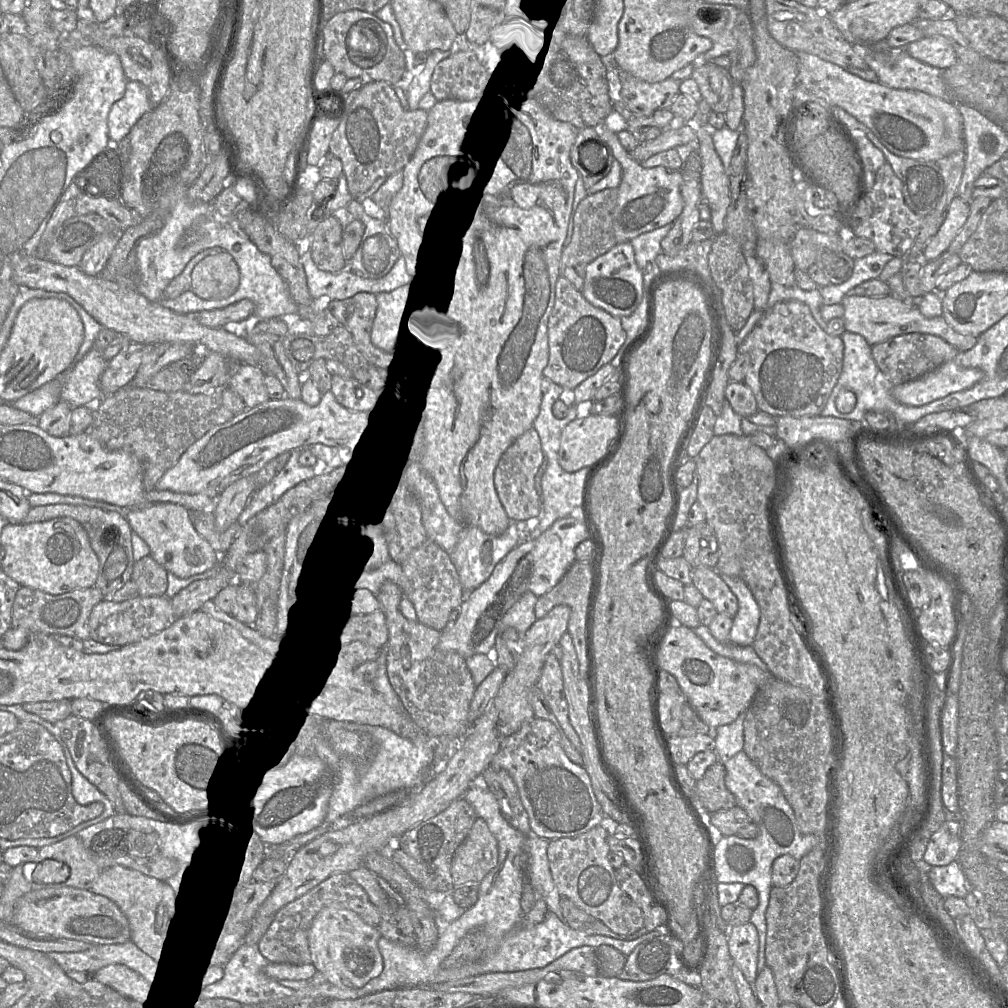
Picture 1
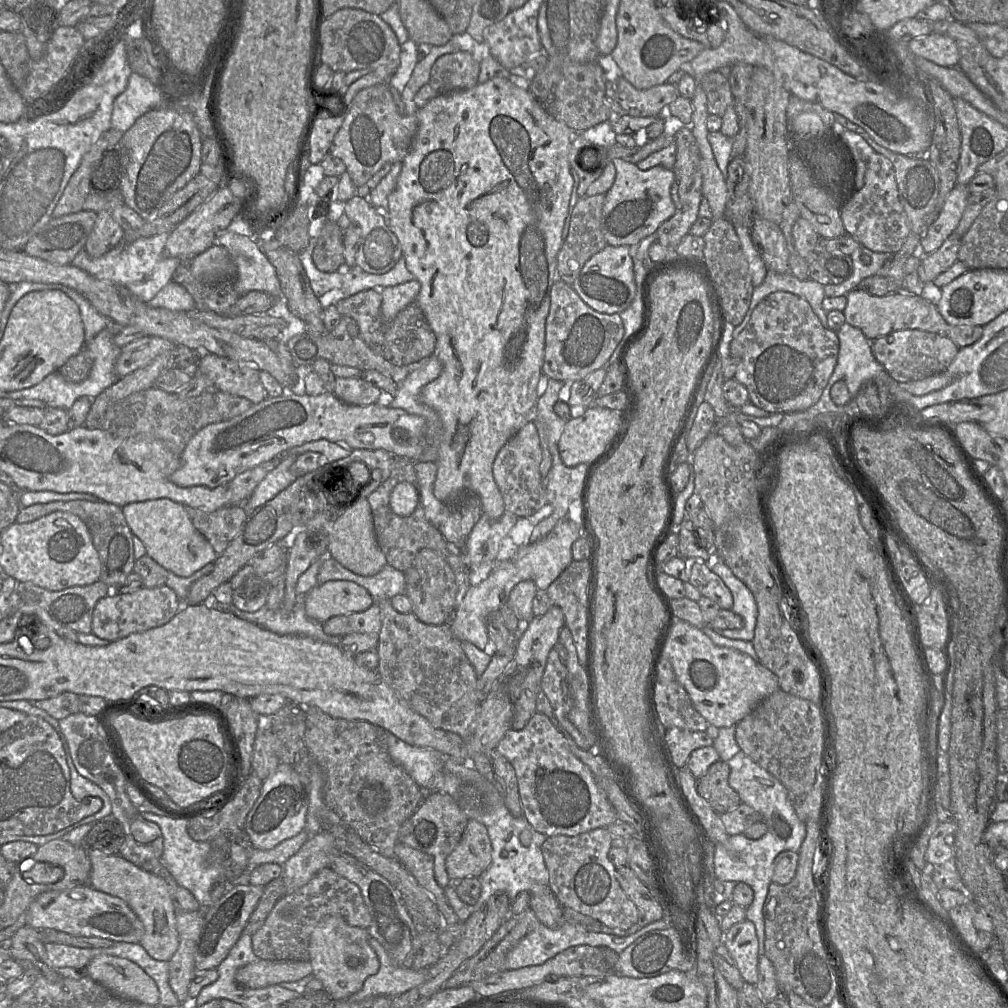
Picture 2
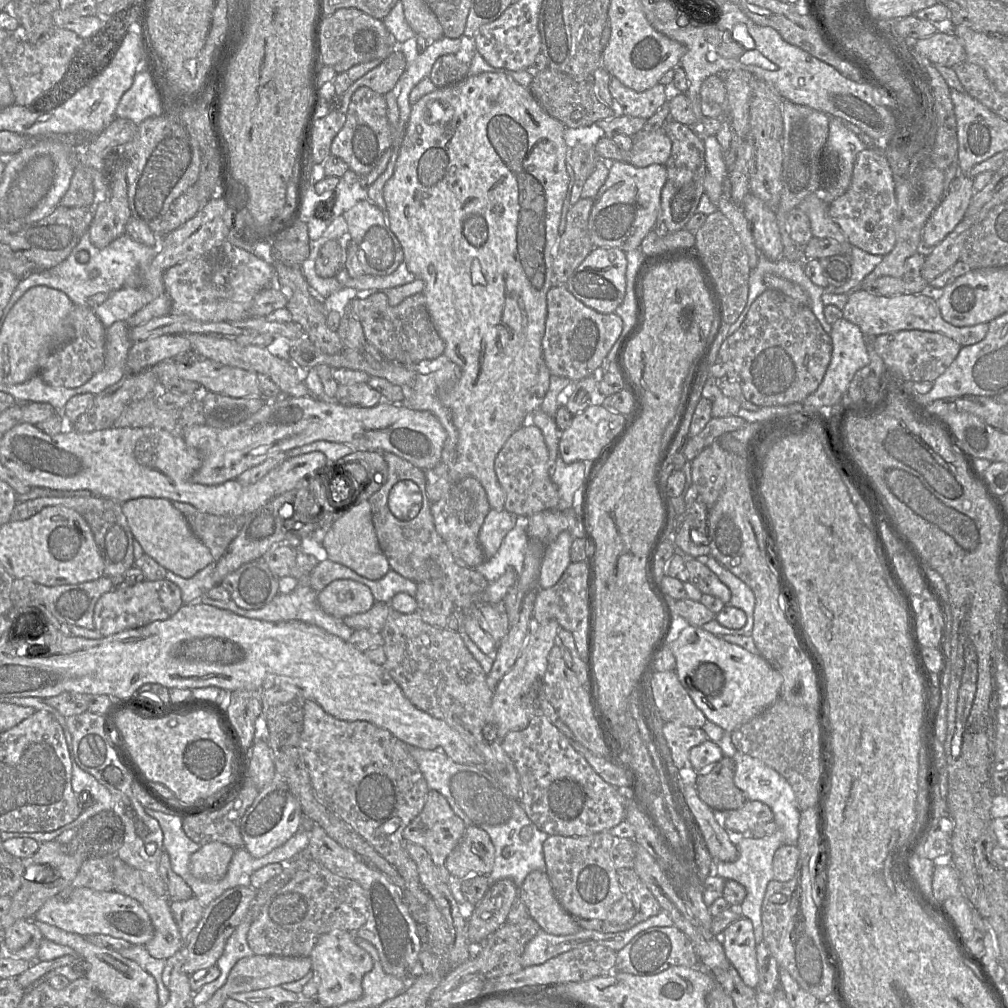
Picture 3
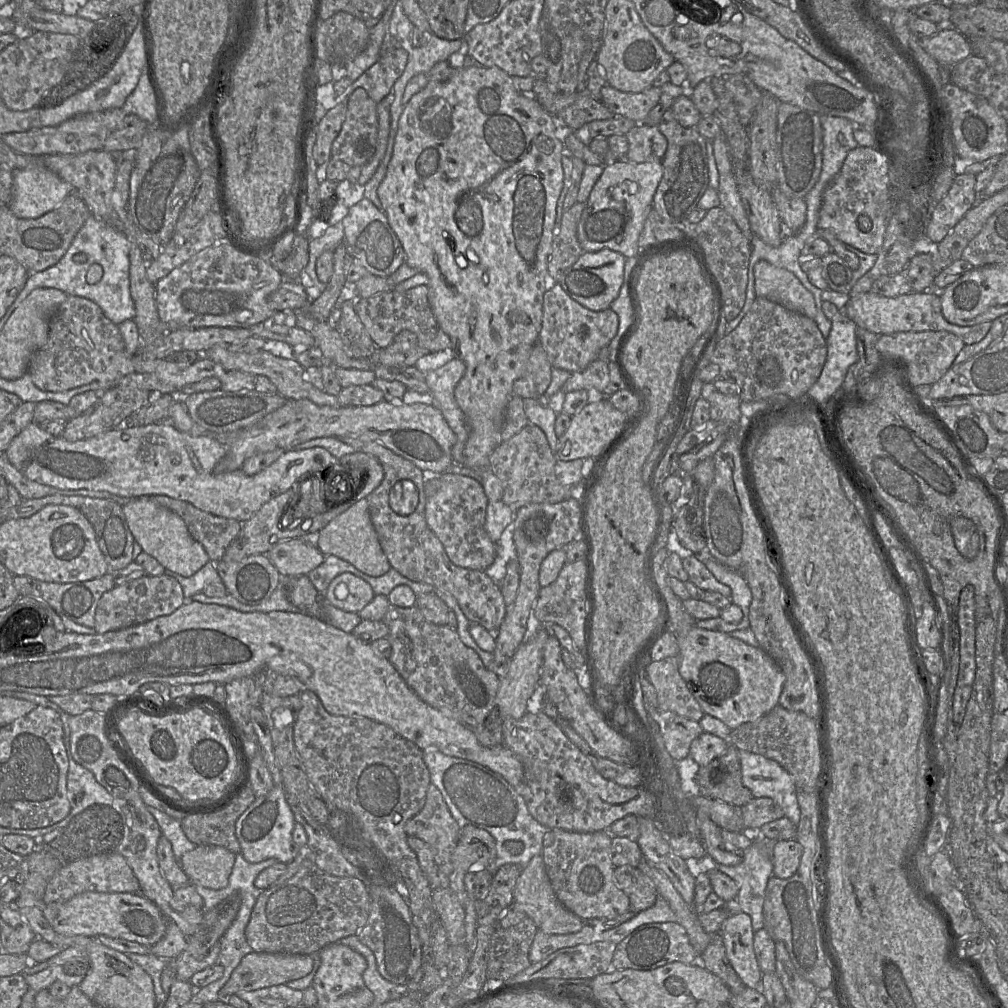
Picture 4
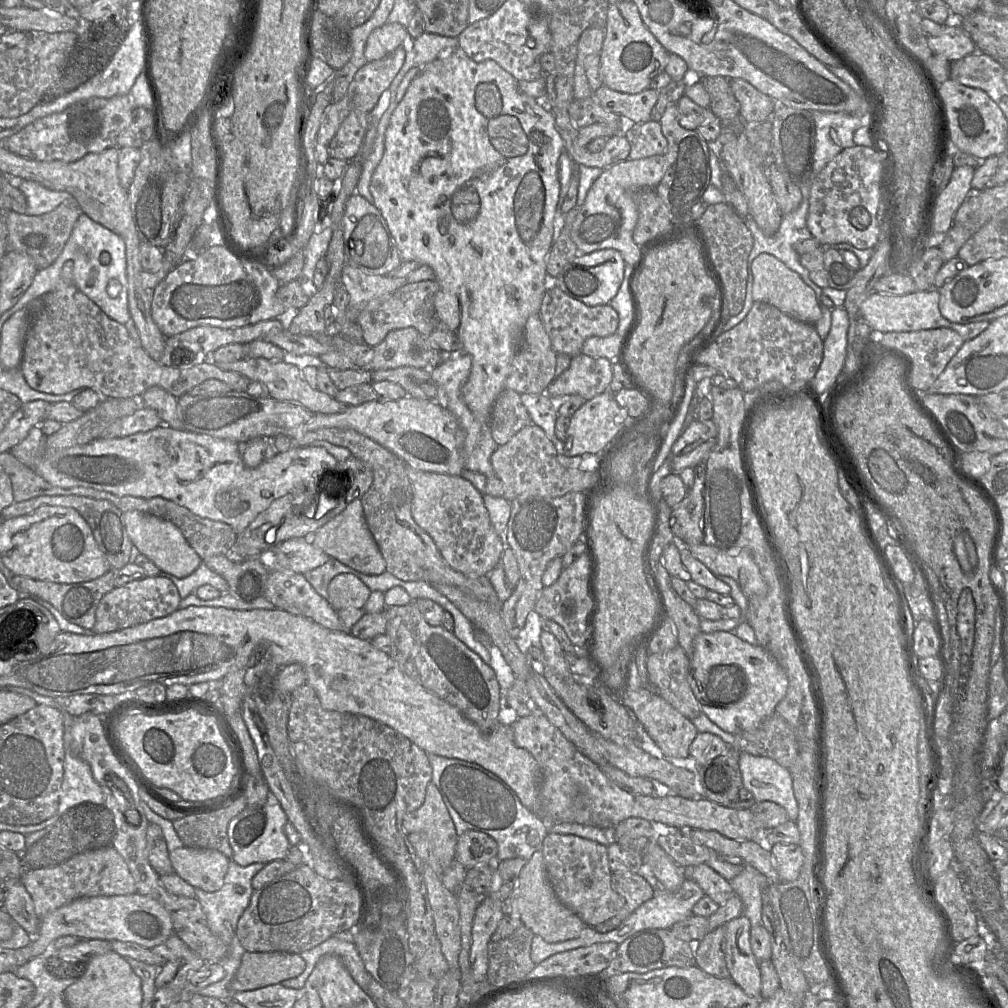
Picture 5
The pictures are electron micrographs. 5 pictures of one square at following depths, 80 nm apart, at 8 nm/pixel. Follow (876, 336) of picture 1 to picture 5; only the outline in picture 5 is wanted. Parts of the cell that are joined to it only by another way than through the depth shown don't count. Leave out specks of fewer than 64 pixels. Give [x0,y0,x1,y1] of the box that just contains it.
[861,290,990,341]

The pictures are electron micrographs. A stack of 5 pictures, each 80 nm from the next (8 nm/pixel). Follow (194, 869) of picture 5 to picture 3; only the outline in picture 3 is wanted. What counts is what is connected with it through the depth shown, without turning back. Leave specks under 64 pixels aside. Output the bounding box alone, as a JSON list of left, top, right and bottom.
[189,842,235,882]

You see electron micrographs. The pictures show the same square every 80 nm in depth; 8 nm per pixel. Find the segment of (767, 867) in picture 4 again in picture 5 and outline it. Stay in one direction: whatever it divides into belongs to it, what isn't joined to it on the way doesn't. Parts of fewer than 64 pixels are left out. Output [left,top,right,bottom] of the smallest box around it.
[730,865,770,926]

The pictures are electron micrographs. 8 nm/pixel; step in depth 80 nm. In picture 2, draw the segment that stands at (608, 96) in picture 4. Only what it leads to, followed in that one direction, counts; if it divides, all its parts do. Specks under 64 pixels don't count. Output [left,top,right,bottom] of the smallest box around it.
[615,76,678,117]

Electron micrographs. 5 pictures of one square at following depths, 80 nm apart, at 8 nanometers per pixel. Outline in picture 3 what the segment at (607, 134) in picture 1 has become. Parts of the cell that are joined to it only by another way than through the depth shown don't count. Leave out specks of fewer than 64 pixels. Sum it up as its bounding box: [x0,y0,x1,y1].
[588,162,666,252]

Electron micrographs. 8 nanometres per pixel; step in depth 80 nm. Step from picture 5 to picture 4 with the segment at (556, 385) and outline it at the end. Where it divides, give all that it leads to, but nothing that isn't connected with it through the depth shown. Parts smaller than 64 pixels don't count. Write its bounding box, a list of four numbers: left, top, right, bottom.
[560,359,608,393]

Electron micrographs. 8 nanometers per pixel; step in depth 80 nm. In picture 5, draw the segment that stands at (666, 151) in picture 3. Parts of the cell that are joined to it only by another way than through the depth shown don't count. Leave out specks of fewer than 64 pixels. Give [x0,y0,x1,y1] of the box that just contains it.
[622,119,667,159]

